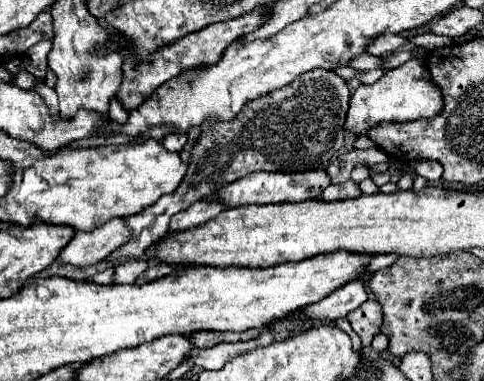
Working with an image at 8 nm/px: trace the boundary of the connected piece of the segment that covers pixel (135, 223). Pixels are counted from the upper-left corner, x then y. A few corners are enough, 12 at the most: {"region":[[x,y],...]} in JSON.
{"region":[[300,75],[200,125],[174,193],[124,217],[104,261],[140,259],[172,215],[252,171],[326,169],[348,83]]}

